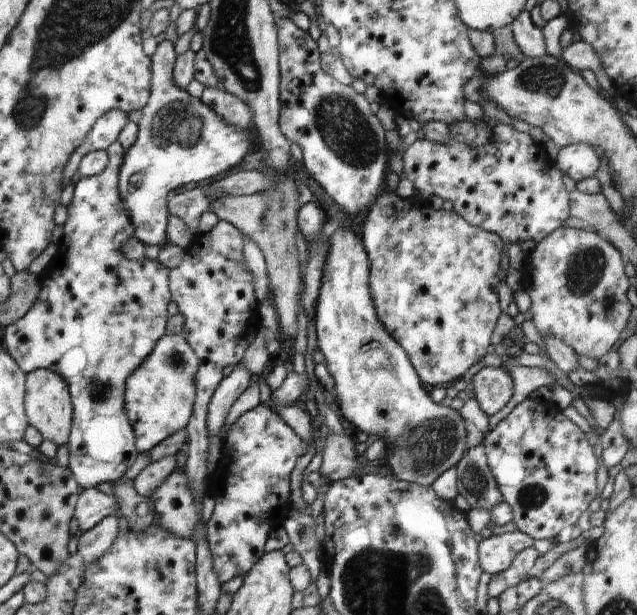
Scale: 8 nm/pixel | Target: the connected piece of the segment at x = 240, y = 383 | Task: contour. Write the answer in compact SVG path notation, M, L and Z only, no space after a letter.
M235 365L232 372L224 377L218 391L211 397L208 410L207 430L208 435L222 435L221 429L232 404L246 391L252 383L252 374L243 365Z

